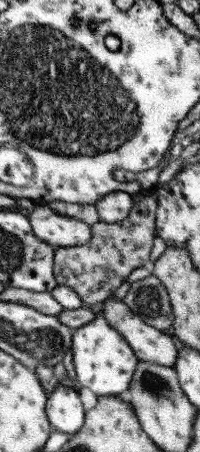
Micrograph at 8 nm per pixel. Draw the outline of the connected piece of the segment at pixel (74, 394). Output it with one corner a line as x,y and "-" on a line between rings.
56,385
46,395
45,414
55,430
63,434
75,434
84,418
78,392
67,386

